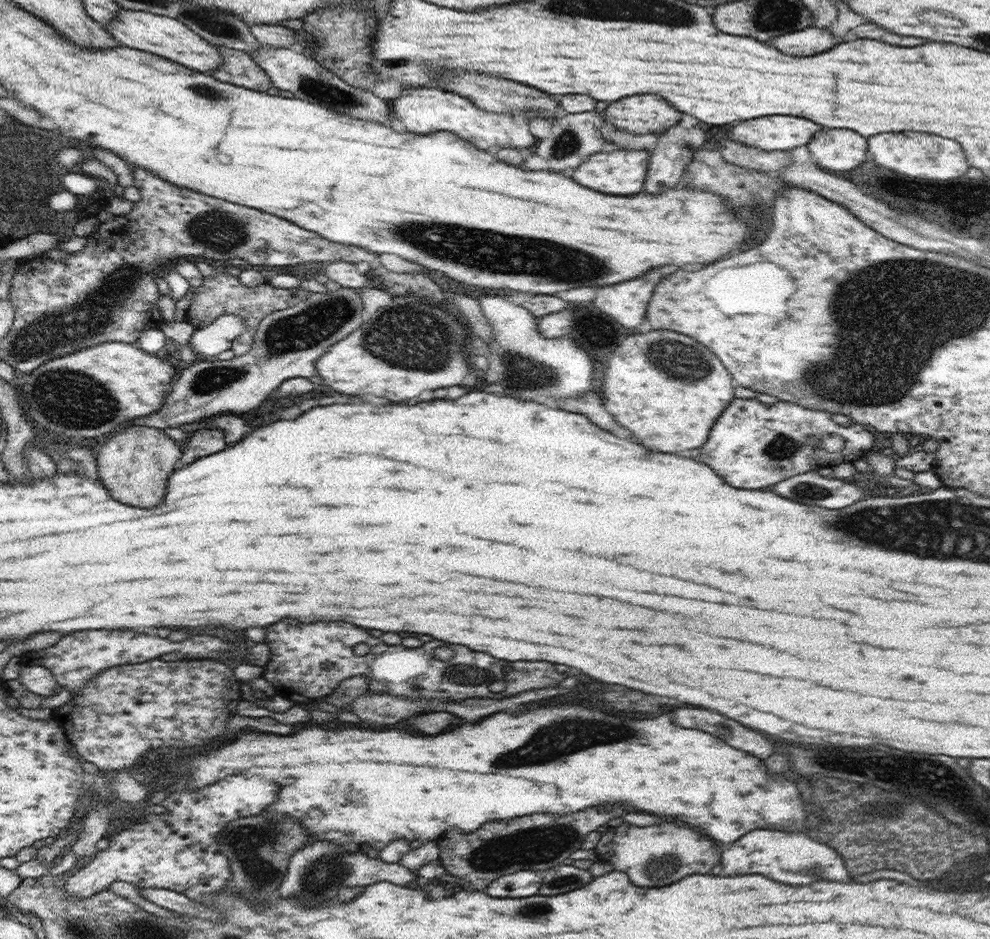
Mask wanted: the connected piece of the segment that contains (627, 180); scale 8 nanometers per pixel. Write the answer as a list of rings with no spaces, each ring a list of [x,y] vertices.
[[[614,150],[614,152],[598,152],[588,157],[588,162],[580,164],[580,168],[575,169],[572,178],[592,190],[606,192],[606,194],[616,194],[616,196],[626,196],[632,192],[642,192],[646,172],[648,172],[649,152],[644,150]]]

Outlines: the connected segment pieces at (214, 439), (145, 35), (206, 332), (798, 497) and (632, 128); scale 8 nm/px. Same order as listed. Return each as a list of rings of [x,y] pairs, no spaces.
[[[207,424],[200,431],[188,435],[188,442],[184,446],[184,454],[180,458],[182,464],[196,462],[198,458],[216,454],[226,448],[224,433],[216,426]]]
[[[121,8],[113,21],[107,26],[107,30],[116,42],[120,42],[124,46],[164,56],[168,60],[180,62],[180,64],[201,73],[212,74],[222,64],[222,55],[218,46],[208,44],[206,40],[202,40],[198,34],[190,30],[184,22],[170,18],[170,16]]]
[[[223,314],[212,324],[196,328],[189,340],[191,348],[208,358],[216,358],[218,354],[232,348],[232,341],[240,336],[244,328],[244,321],[237,314]]]
[[[817,470],[786,478],[774,486],[774,492],[800,504],[824,506],[830,510],[846,508],[858,502],[862,488],[836,477],[821,476]]]
[[[638,94],[612,102],[604,118],[632,134],[655,132],[661,135],[680,120],[680,112],[658,94]]]

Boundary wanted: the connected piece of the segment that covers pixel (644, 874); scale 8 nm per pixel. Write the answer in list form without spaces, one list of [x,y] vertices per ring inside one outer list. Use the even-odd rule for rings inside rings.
[[[624,822],[602,834],[594,849],[599,861],[609,862],[616,870],[626,872],[632,884],[648,886],[648,888],[668,886],[696,872],[708,874],[712,866],[720,864],[720,856],[722,856],[720,848],[710,838],[670,822],[648,826],[648,828],[640,828]]]

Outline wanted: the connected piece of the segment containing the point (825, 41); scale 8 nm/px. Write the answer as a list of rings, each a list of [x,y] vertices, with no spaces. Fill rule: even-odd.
[[[810,26],[794,34],[784,34],[780,38],[774,38],[772,46],[776,46],[782,54],[788,54],[788,56],[810,56],[810,54],[818,54],[832,48],[834,38],[830,31]]]

